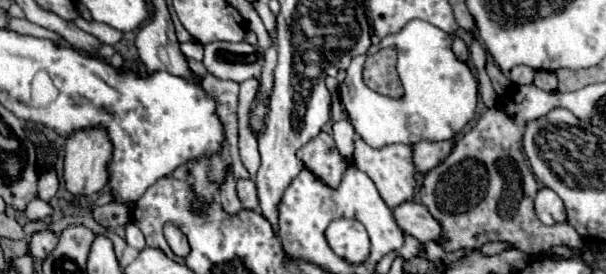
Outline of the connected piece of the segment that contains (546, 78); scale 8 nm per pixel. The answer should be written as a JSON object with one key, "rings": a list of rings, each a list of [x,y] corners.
{"rings":[[[536,72],[534,84],[538,88],[542,88],[544,92],[554,92],[556,90],[556,84],[558,84],[558,78],[556,78],[554,72]]]}

